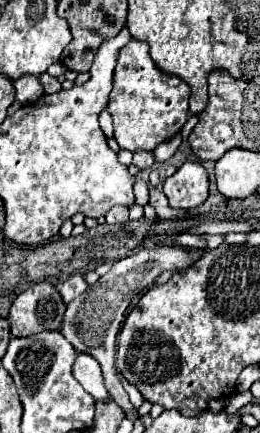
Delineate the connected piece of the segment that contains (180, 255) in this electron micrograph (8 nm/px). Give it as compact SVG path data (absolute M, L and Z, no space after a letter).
M195 248L139 250L137 254L115 262L111 266L111 270L93 284L93 288L89 286L81 298L75 298L71 304L67 304L67 310L65 310L65 316L63 316L61 334L65 334L65 338L73 344L73 348L77 352L91 354L101 364L105 388L109 390L111 398L125 412L127 410L135 410L135 408L129 402L129 396L127 396L125 388L121 386L121 376L115 370L115 338L117 338L117 332L121 328L121 322L125 320L123 312L129 308L131 300L137 294L141 294L143 290L147 290L147 288L151 288L155 284L159 274L163 274L165 270L175 270L175 272L183 270L187 266L191 266L201 254L203 254L203 250L195 250Z

